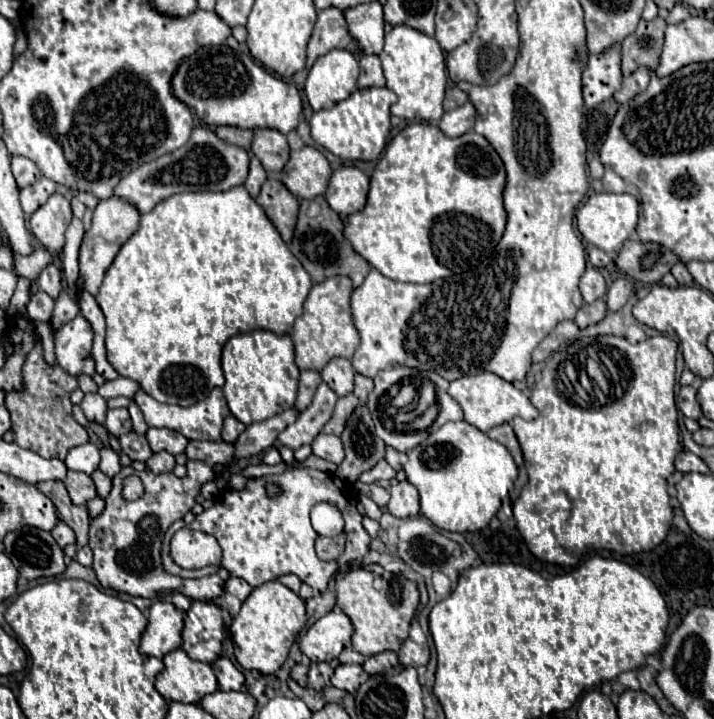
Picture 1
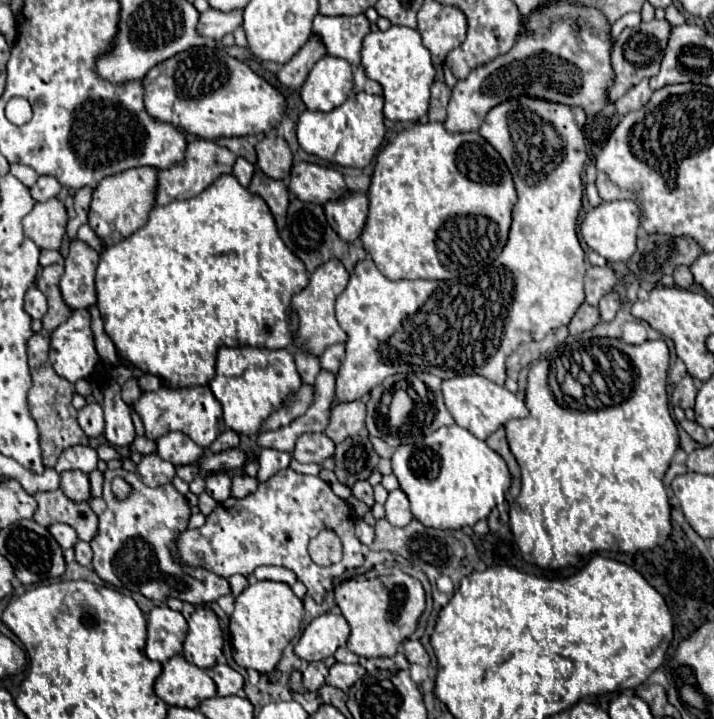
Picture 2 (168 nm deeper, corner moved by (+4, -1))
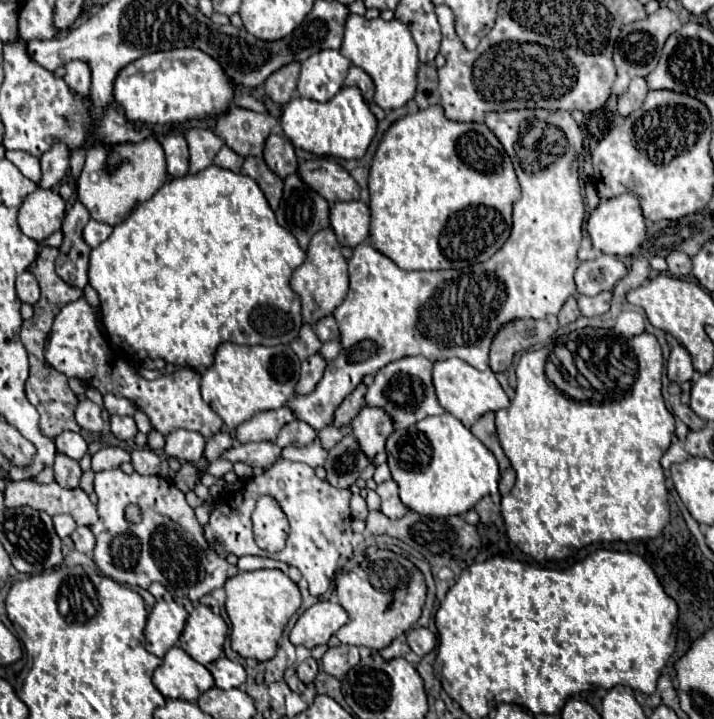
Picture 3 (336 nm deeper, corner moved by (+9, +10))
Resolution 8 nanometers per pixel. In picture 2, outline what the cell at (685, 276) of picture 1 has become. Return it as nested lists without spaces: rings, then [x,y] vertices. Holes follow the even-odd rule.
[[[678,266],[678,268],[672,272],[672,276],[674,276],[676,286],[680,286],[680,288],[690,288],[690,286],[694,284],[694,278],[692,278],[692,272],[690,272],[688,266]]]

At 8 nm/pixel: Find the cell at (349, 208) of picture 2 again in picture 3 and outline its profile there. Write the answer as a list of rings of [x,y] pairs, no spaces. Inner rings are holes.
[[[361,199],[333,203],[329,219],[341,245],[357,247],[369,237],[369,205]]]

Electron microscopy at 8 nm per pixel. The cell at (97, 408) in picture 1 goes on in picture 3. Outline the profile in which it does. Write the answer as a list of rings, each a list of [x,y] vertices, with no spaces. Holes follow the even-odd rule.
[[[85,399],[85,401],[81,401],[81,403],[77,405],[77,409],[75,409],[75,419],[77,419],[77,423],[79,423],[83,429],[89,429],[89,431],[101,431],[101,427],[103,427],[101,409],[99,409],[93,401],[89,401],[89,399]]]

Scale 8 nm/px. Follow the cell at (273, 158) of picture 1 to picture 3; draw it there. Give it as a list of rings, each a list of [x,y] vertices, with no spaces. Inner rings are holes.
[[[271,133],[265,139],[263,159],[269,165],[269,169],[273,169],[273,173],[277,173],[281,179],[297,171],[297,159],[295,159],[293,145],[279,133]]]

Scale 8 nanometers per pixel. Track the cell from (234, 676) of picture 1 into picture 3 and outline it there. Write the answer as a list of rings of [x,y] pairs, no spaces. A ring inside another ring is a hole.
[[[225,655],[219,657],[217,661],[213,661],[209,665],[209,671],[215,679],[215,685],[221,689],[233,689],[233,687],[241,687],[245,683],[245,669],[239,663],[229,661]]]

